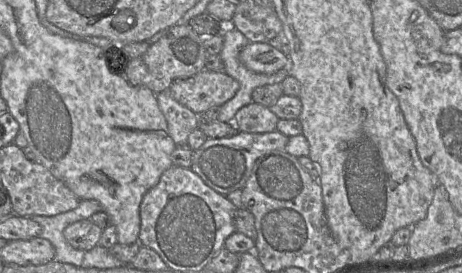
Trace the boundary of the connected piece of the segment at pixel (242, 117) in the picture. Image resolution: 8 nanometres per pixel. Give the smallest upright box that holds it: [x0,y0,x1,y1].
[233,102,278,134]

